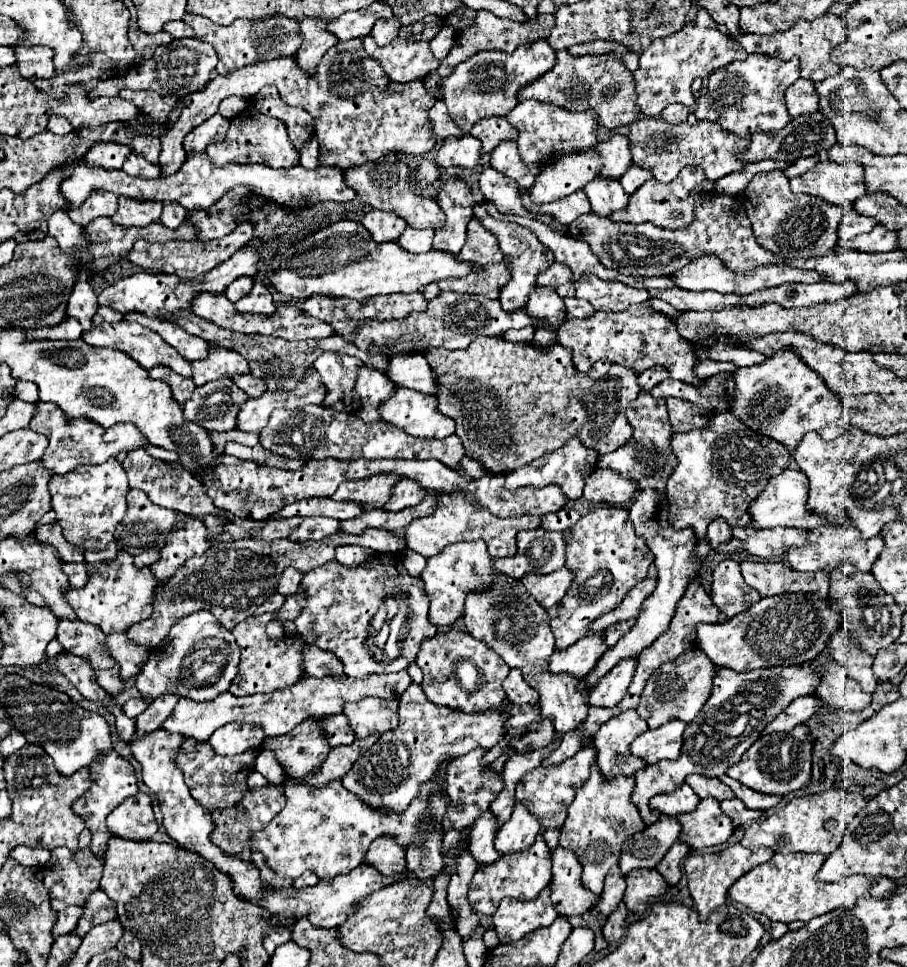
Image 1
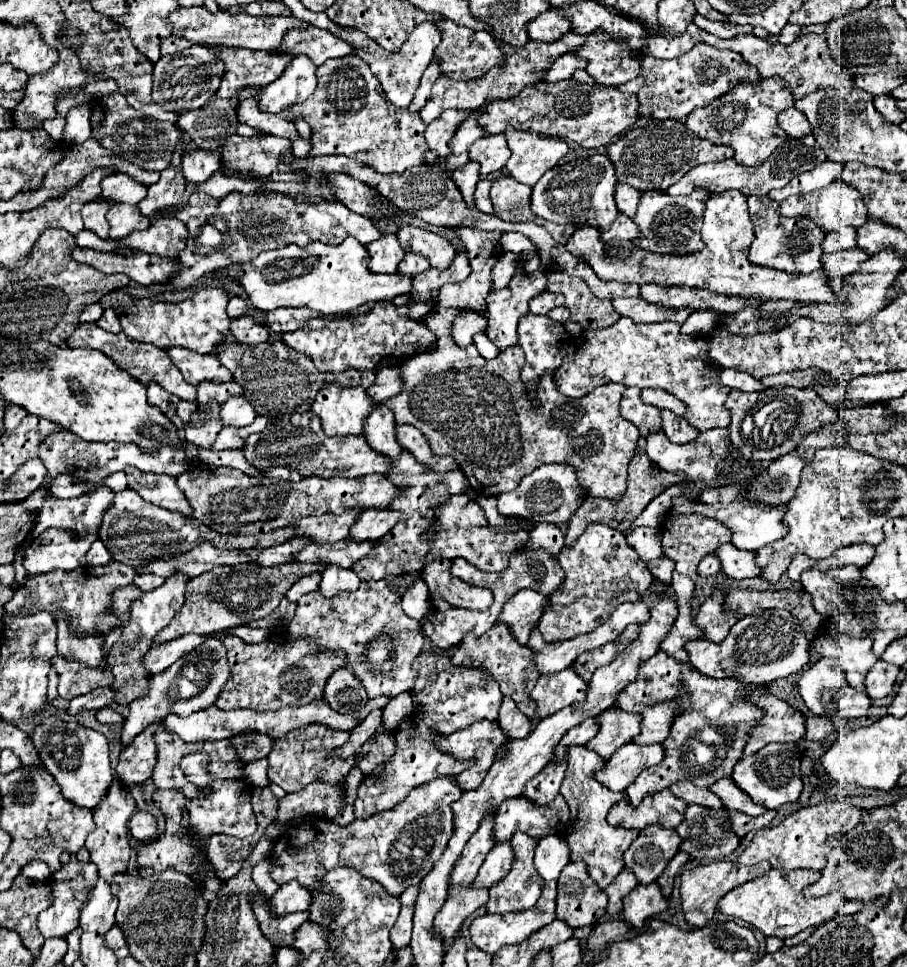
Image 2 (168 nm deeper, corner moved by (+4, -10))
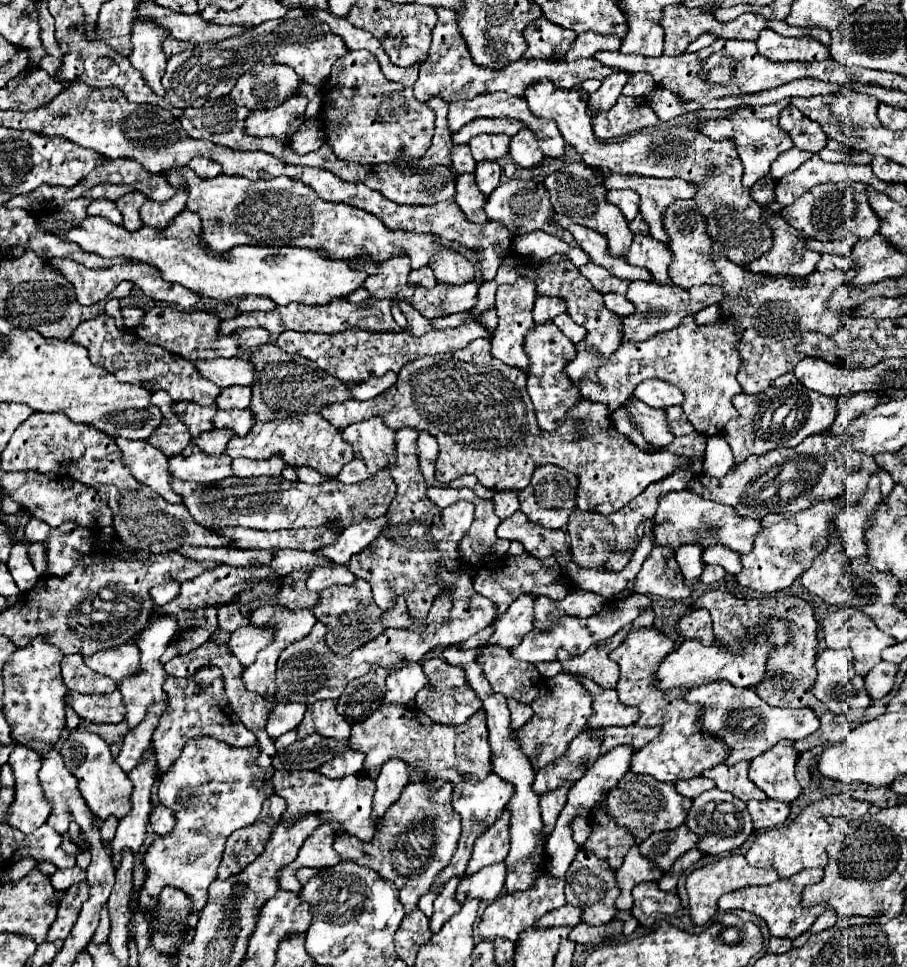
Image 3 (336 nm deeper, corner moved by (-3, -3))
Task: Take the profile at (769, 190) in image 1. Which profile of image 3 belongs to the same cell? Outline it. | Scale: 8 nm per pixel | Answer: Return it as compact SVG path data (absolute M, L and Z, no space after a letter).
M764 209L764 221L772 225L772 249L748 265L752 273L776 273L776 275L808 275L816 271L820 253L804 249L804 235L792 229L780 213Z

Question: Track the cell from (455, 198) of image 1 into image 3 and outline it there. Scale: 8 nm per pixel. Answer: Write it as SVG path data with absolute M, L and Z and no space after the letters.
M468 281L468 285L436 285L432 289L416 287L412 295L412 307L416 307L426 319L434 319L440 315L468 311L476 305L478 283Z

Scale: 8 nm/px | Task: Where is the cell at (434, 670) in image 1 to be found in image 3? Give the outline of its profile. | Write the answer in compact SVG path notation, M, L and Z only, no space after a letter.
M434 657L424 659L422 669L428 677L428 685L416 695L416 707L432 721L442 725L462 725L480 709L480 697L476 697L474 689L464 681L464 671L460 667L452 667L444 659Z

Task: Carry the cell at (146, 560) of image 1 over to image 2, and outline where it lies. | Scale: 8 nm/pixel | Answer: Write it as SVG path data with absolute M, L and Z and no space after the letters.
M137 576L135 580L135 586L141 590L141 592L151 592L159 586L163 586L165 578L159 578L159 576Z

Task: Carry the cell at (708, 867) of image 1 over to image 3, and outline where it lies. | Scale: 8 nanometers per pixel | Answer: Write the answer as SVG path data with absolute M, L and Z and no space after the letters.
M726 855L726 857L720 857L720 859L700 867L700 869L694 869L686 877L686 891L688 891L688 897L690 897L692 923L700 925L700 927L706 925L714 917L714 913L718 909L720 895L736 891L736 889L742 889L742 887L748 887L748 885L770 885L770 883L774 883L778 879L780 877L778 877L776 869L772 869L772 867L756 869L756 867L748 865L744 855Z

